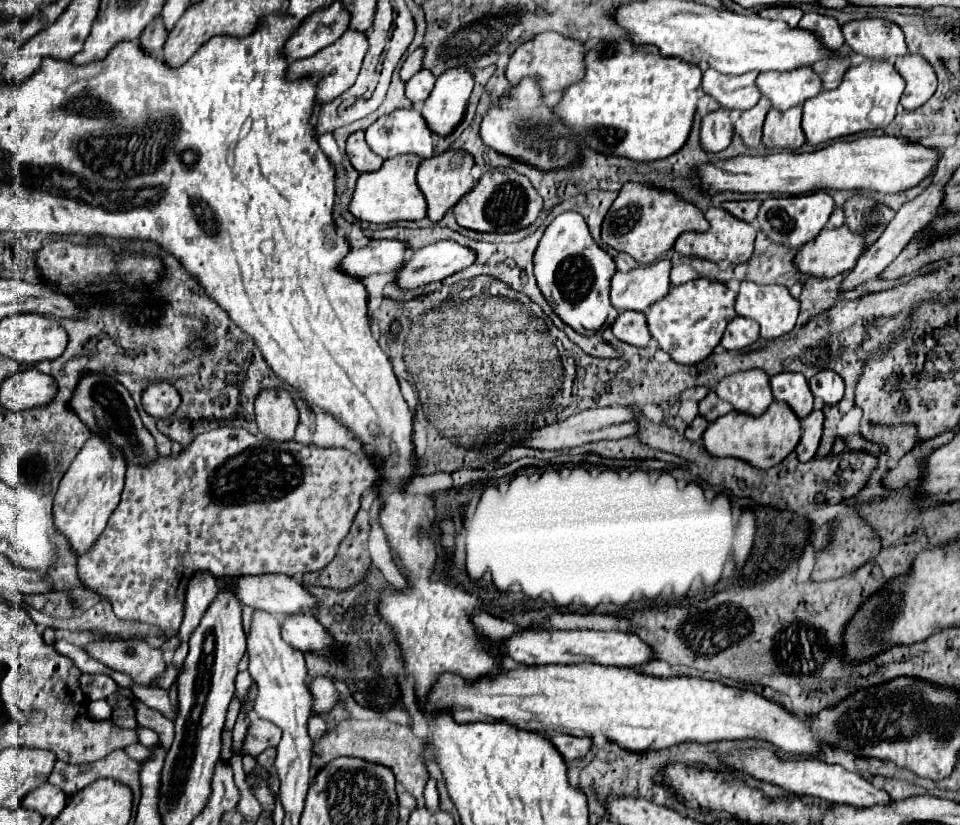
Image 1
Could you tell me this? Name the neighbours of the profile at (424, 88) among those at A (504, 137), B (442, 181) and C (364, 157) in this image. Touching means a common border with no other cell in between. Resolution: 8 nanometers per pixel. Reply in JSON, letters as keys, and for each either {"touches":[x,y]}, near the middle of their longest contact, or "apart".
{"A":"apart","B":"apart","C":"apart"}

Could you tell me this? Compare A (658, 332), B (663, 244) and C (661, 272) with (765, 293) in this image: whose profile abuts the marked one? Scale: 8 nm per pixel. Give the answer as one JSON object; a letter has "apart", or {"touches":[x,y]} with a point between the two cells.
{"A":{"touches":[734,304]},"B":"apart","C":"apart"}

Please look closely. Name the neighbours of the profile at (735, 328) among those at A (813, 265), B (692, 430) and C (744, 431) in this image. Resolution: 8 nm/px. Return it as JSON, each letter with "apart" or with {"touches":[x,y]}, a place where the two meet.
{"A":"apart","B":"apart","C":"apart"}

